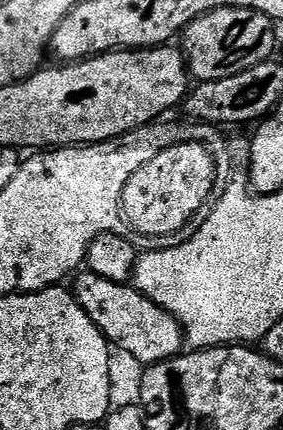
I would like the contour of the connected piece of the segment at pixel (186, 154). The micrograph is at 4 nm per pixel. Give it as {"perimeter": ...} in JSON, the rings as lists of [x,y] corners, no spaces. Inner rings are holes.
{"perimeter":[[[185,141],[162,149],[156,159],[144,163],[144,167],[128,179],[122,192],[122,220],[135,238],[170,237],[180,232],[198,212],[201,214],[219,193],[220,179],[208,147]]]}

